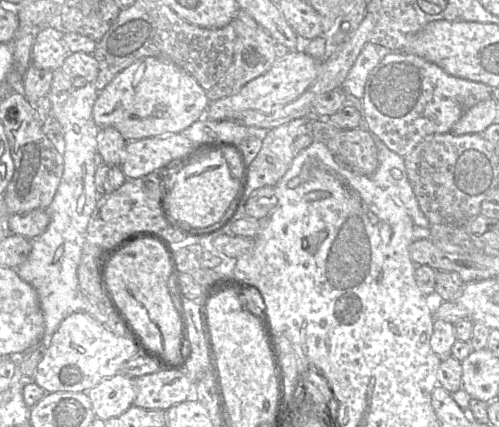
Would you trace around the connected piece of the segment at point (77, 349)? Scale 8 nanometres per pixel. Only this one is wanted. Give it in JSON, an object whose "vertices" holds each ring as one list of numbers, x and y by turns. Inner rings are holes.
{"vertices":[[74,312,60,323,32,381,47,393,87,392,102,380,118,374,121,366,138,354,129,337,116,336,105,324,83,312]]}

